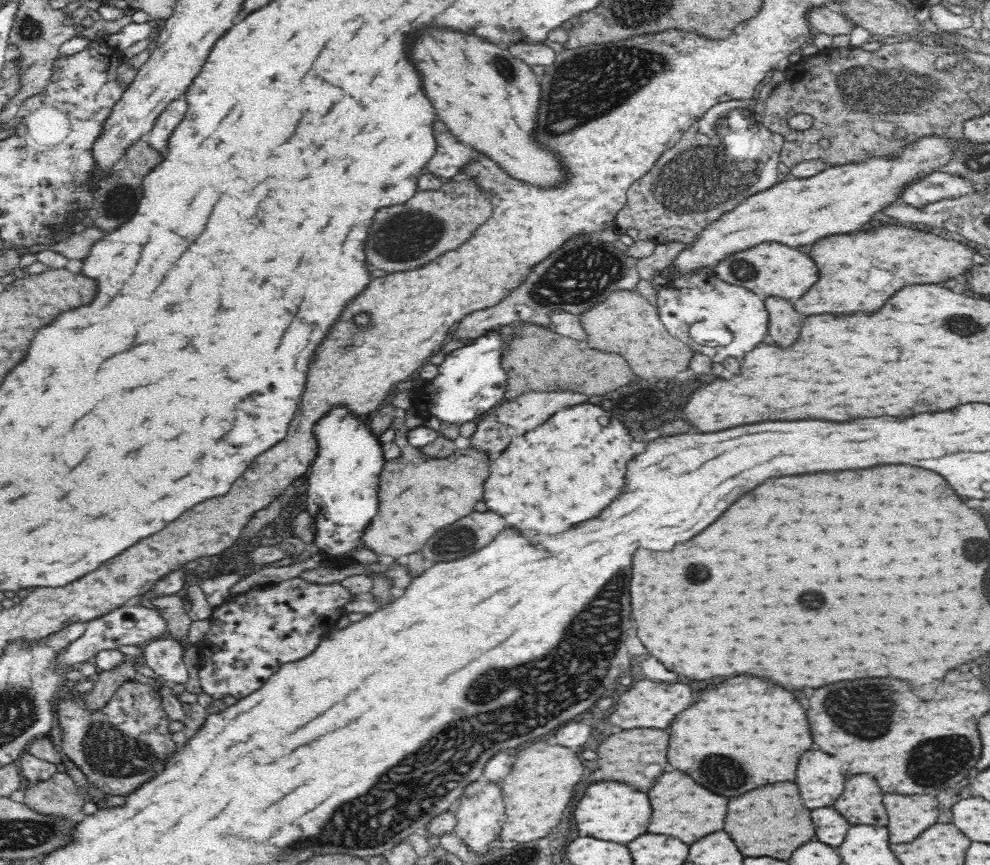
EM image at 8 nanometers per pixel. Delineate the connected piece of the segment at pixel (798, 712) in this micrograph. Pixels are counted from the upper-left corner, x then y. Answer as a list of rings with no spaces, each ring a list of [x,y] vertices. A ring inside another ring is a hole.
[[[732,676],[724,684],[704,690],[700,700],[676,716],[668,730],[670,764],[690,774],[700,786],[728,798],[764,784],[794,780],[800,756],[812,748],[806,714],[794,694],[754,676]],[[748,746],[754,754],[760,746],[760,776],[746,776],[740,766],[744,764],[744,750],[748,756]]]

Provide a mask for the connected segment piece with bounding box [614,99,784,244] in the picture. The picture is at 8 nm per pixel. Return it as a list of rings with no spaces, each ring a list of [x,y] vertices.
[[[747,99],[740,100],[729,100],[726,102],[720,102],[713,106],[706,114],[694,124],[694,126],[688,128],[686,132],[682,135],[680,142],[669,148],[660,156],[660,160],[654,164],[644,176],[635,180],[627,191],[627,203],[624,208],[620,210],[619,214],[616,216],[614,228],[618,234],[628,234],[635,240],[650,240],[656,244],[665,243],[668,241],[682,241],[685,243],[692,242],[695,234],[700,232],[704,226],[706,226],[710,221],[713,221],[718,215],[722,214],[728,209],[733,209],[741,200],[756,194],[757,192],[762,192],[768,188],[773,188],[775,184],[778,184],[780,179],[780,173],[777,169],[778,162],[780,161],[780,154],[782,150],[782,144],[784,144],[783,139],[780,134],[770,133],[762,125],[761,119],[756,113],[756,111],[751,110],[747,105]]]

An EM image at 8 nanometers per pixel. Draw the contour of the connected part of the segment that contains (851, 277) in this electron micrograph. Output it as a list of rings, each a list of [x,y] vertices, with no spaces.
[[[888,226],[868,234],[832,235],[812,245],[812,258],[820,264],[820,284],[810,288],[794,302],[804,316],[814,314],[874,314],[892,294],[912,284],[938,284],[956,278],[972,268],[972,248],[960,241],[944,239],[940,234]]]

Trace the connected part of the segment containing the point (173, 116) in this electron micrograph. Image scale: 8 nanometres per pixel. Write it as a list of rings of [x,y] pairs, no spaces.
[[[178,97],[168,104],[153,124],[150,134],[148,134],[148,143],[160,153],[162,153],[162,148],[166,146],[166,140],[168,140],[172,129],[184,118],[186,109],[187,100],[185,97]]]

